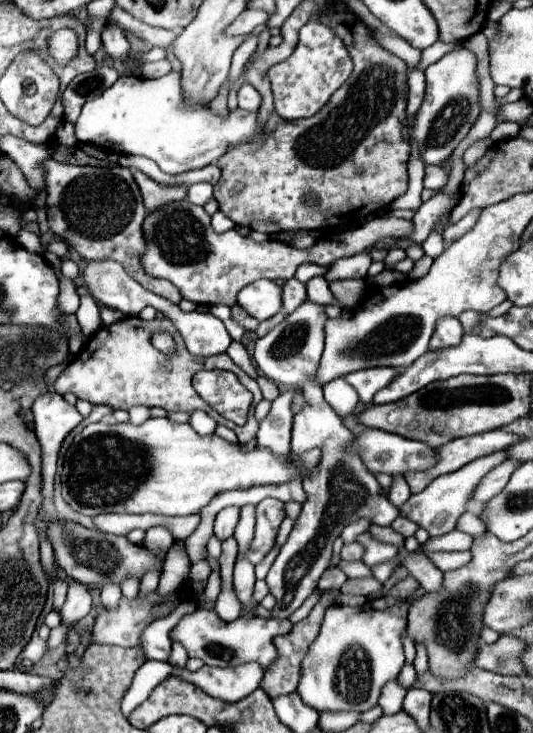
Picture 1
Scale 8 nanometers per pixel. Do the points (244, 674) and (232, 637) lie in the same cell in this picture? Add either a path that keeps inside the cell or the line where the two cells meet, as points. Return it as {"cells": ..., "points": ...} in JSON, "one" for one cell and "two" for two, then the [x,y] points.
{"cells":"two","points":[[204,665],[225,668],[253,662],[258,663],[264,669],[264,672]]}

